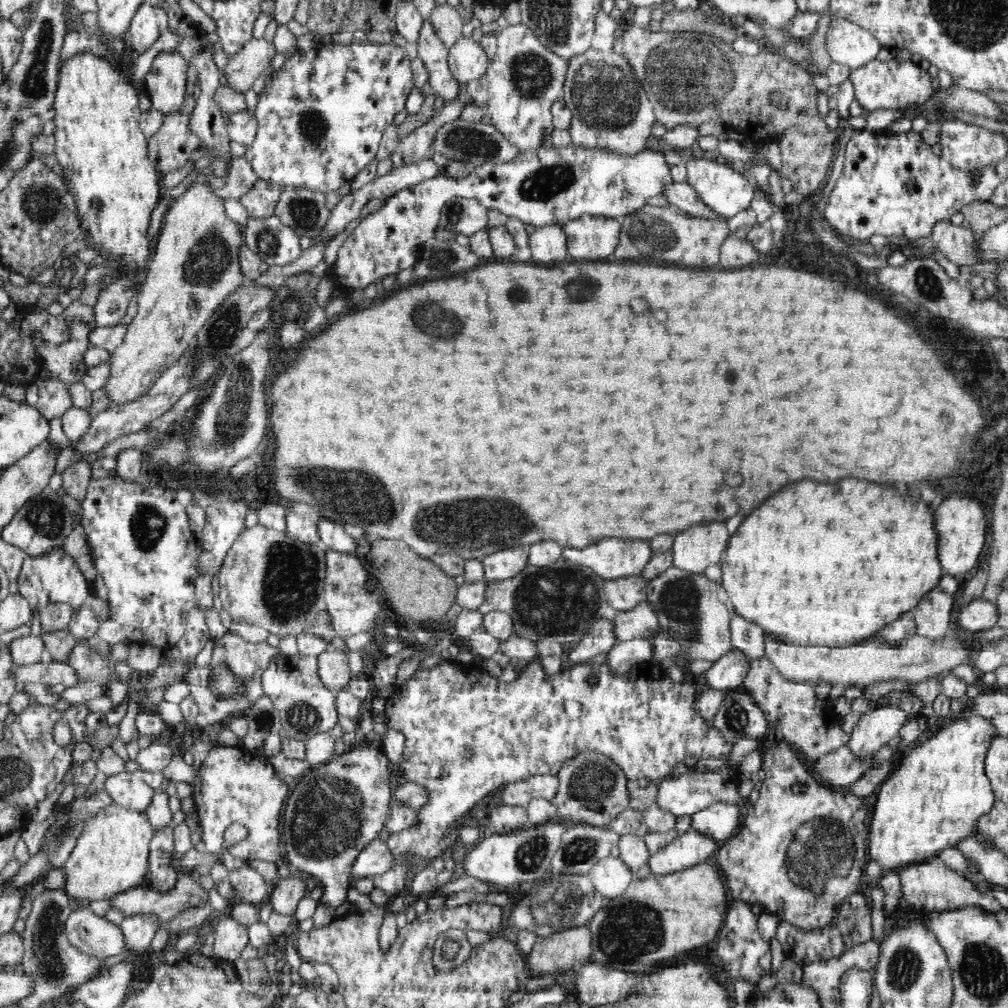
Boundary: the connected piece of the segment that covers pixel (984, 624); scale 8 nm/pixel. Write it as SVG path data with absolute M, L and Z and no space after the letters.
M984 598L970 599L964 603L962 610L956 615L958 626L964 632L978 634L994 628L998 623L998 612L995 603L990 603Z

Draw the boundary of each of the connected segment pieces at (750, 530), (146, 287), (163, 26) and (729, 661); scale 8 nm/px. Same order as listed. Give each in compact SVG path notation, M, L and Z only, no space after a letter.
M846 478L846 480L836 482L836 484L816 484L812 480L802 480L802 482L786 486L782 492L774 494L772 498L768 498L730 536L728 548L724 550L726 558L723 556L722 560L724 562L720 562L722 570L722 582L720 584L730 596L736 614L748 622L758 624L764 630L765 635L788 645L799 647L852 646L863 643L869 637L878 634L882 628L886 628L888 624L899 619L902 614L913 611L913 608L922 600L922 597L938 585L943 575L950 575L961 579L966 572L970 572L972 568L979 564L978 558L984 545L989 542L989 537L986 534L987 523L983 506L978 500L954 494L954 496L946 498L936 508L936 518L934 518L932 510L928 508L928 504L892 504L892 500L884 500L888 496L892 498L892 490L890 488L874 486L872 482L866 482L866 480Z
M197 181L168 206L162 218L162 231L158 233L156 252L146 262L147 270L137 296L137 315L127 328L124 342L110 353L110 374L105 389L112 405L132 402L144 396L158 378L192 346L196 333L222 301L247 281L238 261L242 233L238 224L225 214L223 201L203 181Z
M145 1L136 10L129 32L132 35L132 48L143 54L154 45L154 42L169 28L170 18L160 6Z
M738 649L714 662L706 672L706 682L714 690L727 690L742 687L743 680L750 668L749 658Z

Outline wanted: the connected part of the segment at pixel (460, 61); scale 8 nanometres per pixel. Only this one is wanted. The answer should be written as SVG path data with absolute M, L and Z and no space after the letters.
M462 37L450 48L448 63L454 79L462 84L485 75L490 60L480 42L475 42L471 37Z

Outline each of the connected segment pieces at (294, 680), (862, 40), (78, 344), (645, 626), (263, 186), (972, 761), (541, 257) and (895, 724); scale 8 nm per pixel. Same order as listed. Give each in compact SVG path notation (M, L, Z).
M305 651L300 664L294 664L288 656L268 660L268 668L260 675L263 694L270 698L281 718L283 735L306 741L314 734L336 726L339 716L336 694L321 681L317 670L317 659Z
M838 18L831 20L826 34L826 45L834 63L846 64L851 69L876 59L878 52L884 47L866 29Z
M68 319L71 328L71 339L57 345L40 343L38 354L42 357L44 369L52 376L73 385L85 375L87 367L84 355L90 348L89 334L91 326L82 322Z
M642 601L629 611L609 611L606 617L613 623L615 638L620 642L650 640L654 634L660 632L657 613L647 601Z
M263 178L254 180L250 190L242 194L240 202L244 205L250 219L263 219L274 215L274 206L278 204L281 185Z
M970 714L939 727L929 738L914 741L912 750L904 754L902 764L891 771L874 796L867 834L869 859L884 869L904 867L930 860L941 850L954 848L961 840L977 836L977 820L990 812L995 801L993 786L986 774L986 757L996 735L991 718Z
M560 225L536 227L529 235L531 262L560 262L566 258L567 236Z
M892 705L863 713L849 734L847 747L850 753L859 760L868 760L899 734L904 720L906 713Z

